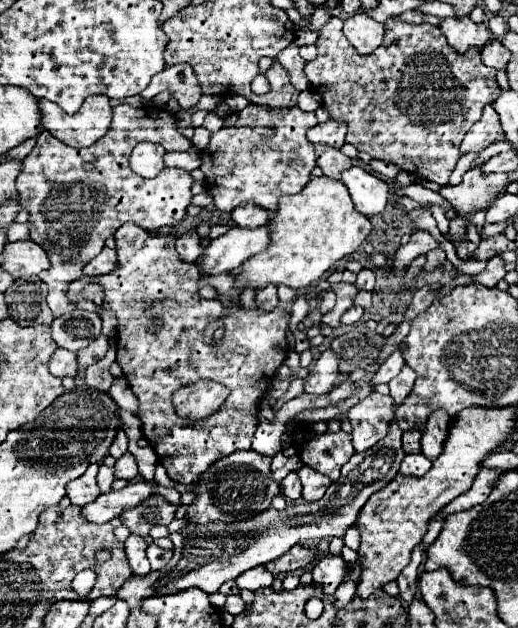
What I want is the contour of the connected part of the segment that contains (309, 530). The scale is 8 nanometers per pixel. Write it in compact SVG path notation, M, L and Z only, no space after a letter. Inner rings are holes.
M393 422L389 426L389 436L385 436L385 440L381 440L377 446L361 454L353 454L351 460L341 468L339 480L333 482L327 488L325 496L317 502L309 504L289 502L287 508L283 510L269 508L253 516L251 520L241 520L237 524L207 524L205 528L193 528L193 524L187 524L183 530L171 534L171 540L175 542L175 554L163 570L155 570L145 576L133 574L115 594L121 600L125 600L133 610L141 608L141 602L147 598L169 596L183 592L187 588L217 592L223 582L237 578L245 570L277 560L291 546L299 542L343 536L357 518L361 506L369 500L369 496L381 490L397 476L401 456L405 456L401 448L401 434L403 430L397 426L397 422Z

